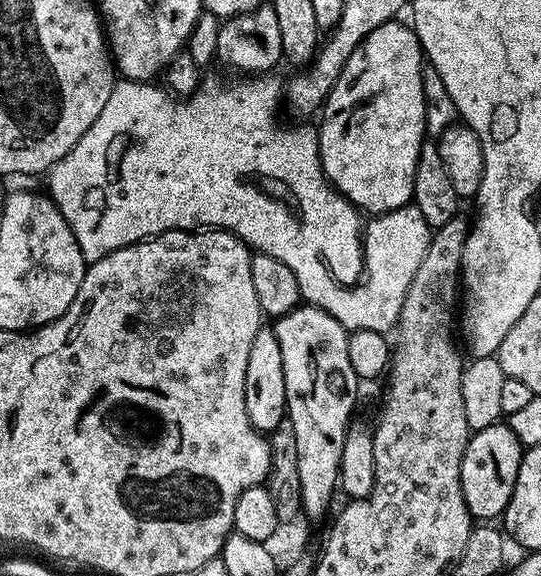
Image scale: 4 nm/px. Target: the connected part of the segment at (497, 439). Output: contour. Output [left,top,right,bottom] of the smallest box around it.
[462,424,525,520]

